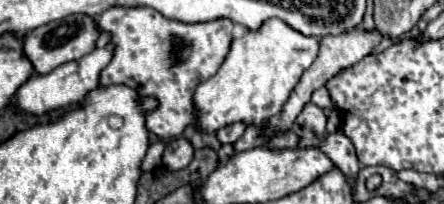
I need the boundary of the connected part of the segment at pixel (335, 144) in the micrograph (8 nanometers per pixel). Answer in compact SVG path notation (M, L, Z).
M340 131L332 133L324 139L324 143L320 145L320 149L324 149L324 153L328 153L328 157L332 157L334 165L344 173L346 181L350 185L354 185L356 175L360 171L360 161L356 157L354 145L352 141L348 141L348 137L344 137Z

